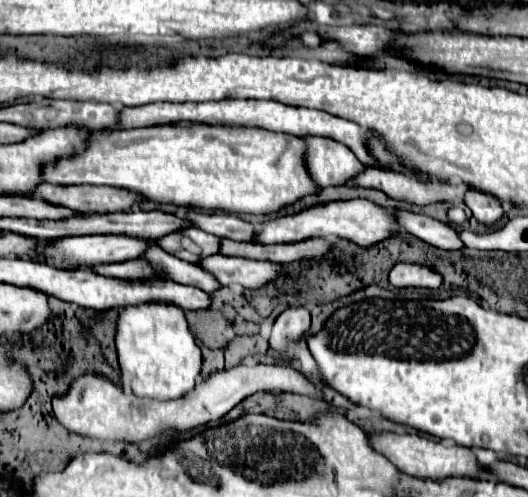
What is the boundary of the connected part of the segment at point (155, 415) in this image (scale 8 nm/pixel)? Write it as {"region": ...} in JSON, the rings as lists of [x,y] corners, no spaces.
{"region":[[[237,364],[231,370],[211,372],[205,380],[197,382],[191,392],[175,400],[147,400],[139,398],[133,392],[121,390],[121,386],[113,384],[109,378],[97,372],[85,372],[77,376],[63,396],[53,396],[53,412],[61,424],[67,424],[71,432],[87,434],[93,438],[111,438],[125,442],[139,442],[151,436],[159,436],[165,430],[195,430],[199,424],[209,424],[227,414],[245,394],[255,394],[261,390],[275,392],[291,392],[301,396],[311,396],[315,400],[323,400],[323,394],[295,368],[287,364],[255,364],[245,366]]]}

